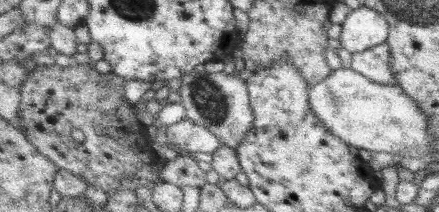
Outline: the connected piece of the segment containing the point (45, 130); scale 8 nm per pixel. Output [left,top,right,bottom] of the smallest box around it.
[22,61,165,193]

